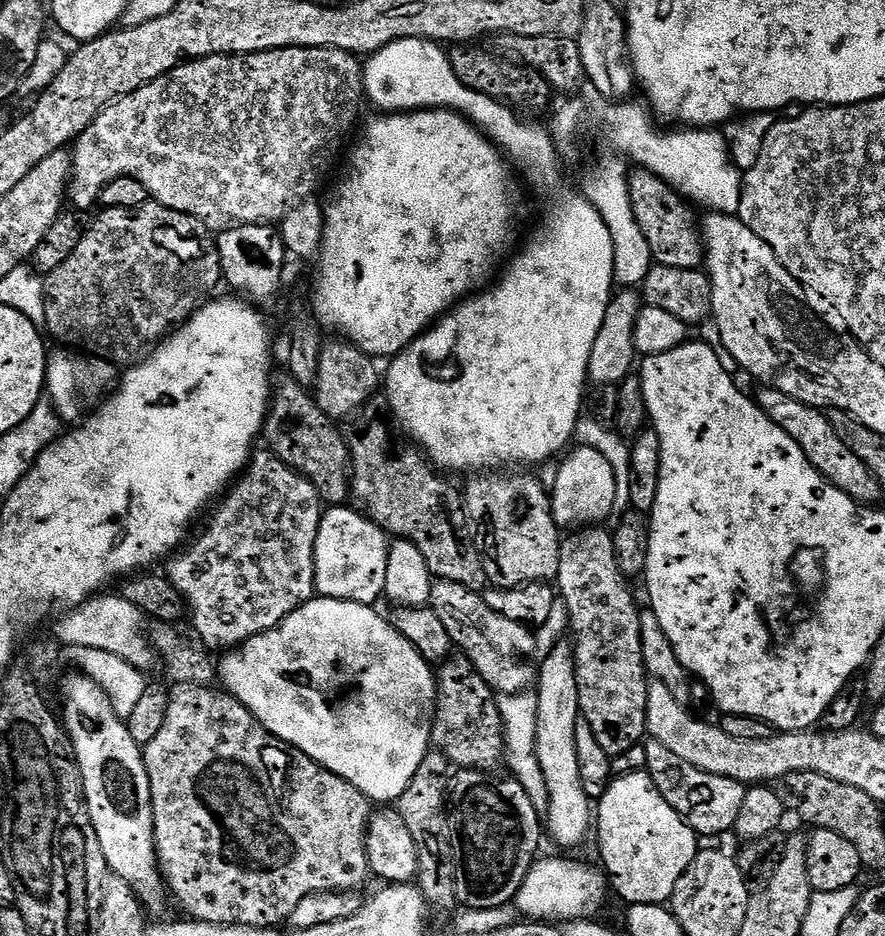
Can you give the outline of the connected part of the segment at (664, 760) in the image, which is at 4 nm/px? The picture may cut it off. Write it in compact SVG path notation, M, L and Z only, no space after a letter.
M645 739L643 748L643 767L652 779L652 784L660 791L660 797L692 827L693 832L704 837L716 836L719 832L731 833L735 829L738 810L746 791L745 785L737 780L703 772L682 762L678 754L670 754L670 750L666 750L666 746L662 746L657 740Z

